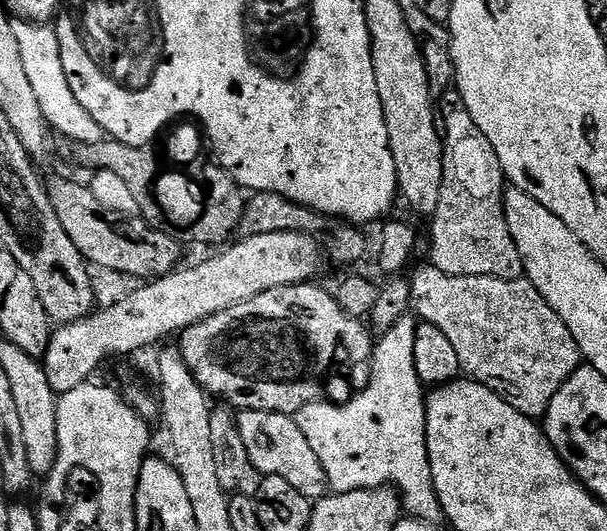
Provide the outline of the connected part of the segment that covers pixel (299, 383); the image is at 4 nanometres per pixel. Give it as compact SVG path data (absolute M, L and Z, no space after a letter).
M307 282L304 284L289 284L288 286L273 288L264 294L256 294L256 298L248 298L236 306L228 306L226 310L220 310L216 314L212 314L200 322L196 322L182 331L177 337L178 341L176 340L176 347L180 355L183 356L188 370L195 376L196 382L199 383L203 391L211 397L219 396L219 398L222 399L219 401L225 402L234 410L241 410L244 412L248 410L260 410L261 412L275 412L276 414L284 414L285 416L294 416L306 404L313 404L323 399L322 386L324 380L332 377L334 374L350 376L358 368L362 367L358 372L359 381L364 382L368 380L369 369L365 366L373 357L374 345L374 338L369 327L361 319L344 315L340 310L340 306L334 300L333 291L327 290L327 292L325 292L324 289L317 288L316 285L317 283Z

